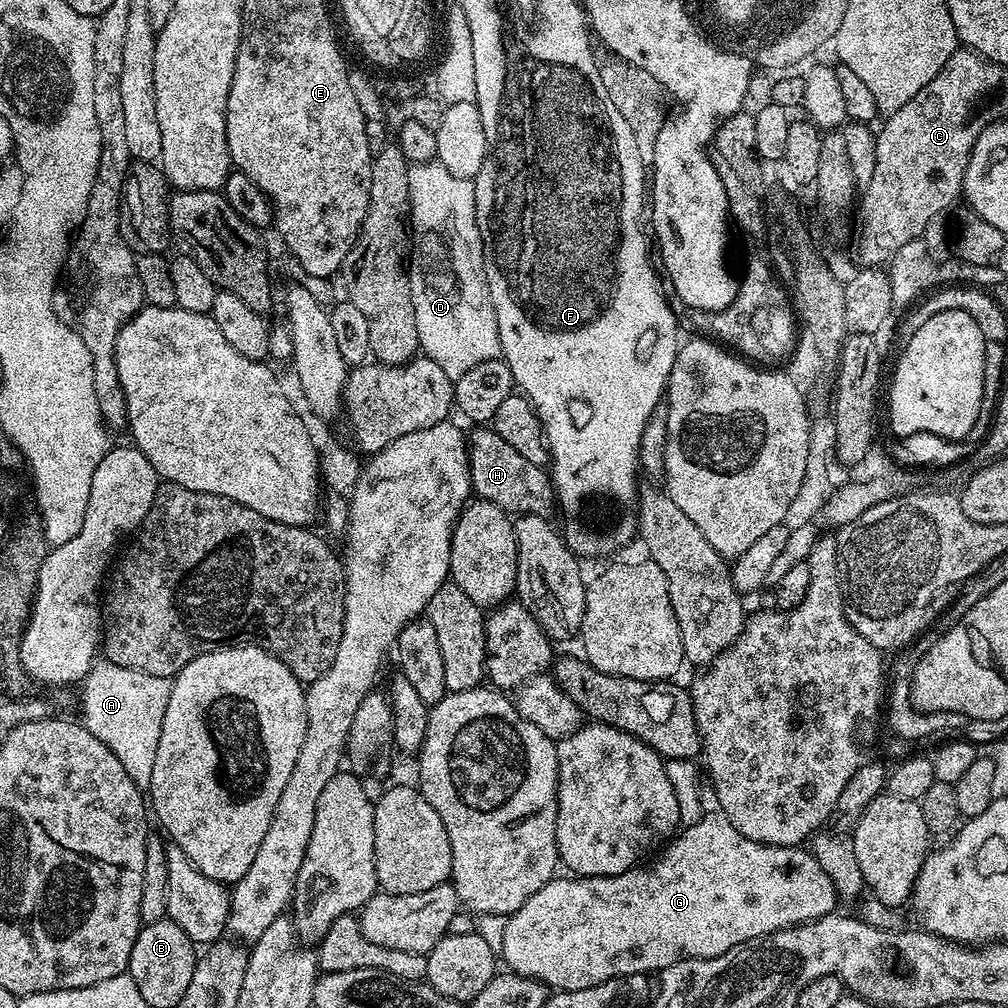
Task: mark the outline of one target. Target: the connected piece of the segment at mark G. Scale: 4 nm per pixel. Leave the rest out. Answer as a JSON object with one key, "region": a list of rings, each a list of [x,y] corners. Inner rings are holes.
{"region":[[[719,810],[705,811],[699,820],[689,823],[652,862],[653,864],[649,868],[637,866],[630,869],[629,872],[623,872],[617,876],[576,876],[575,878],[568,878],[572,880],[553,878],[546,886],[542,886],[542,890],[538,890],[538,894],[530,897],[517,912],[512,913],[511,916],[505,919],[504,937],[502,938],[503,963],[505,960],[508,963],[505,965],[516,975],[525,976],[531,980],[539,980],[541,984],[556,992],[586,990],[599,984],[605,984],[606,981],[613,980],[616,976],[629,976],[635,972],[645,974],[653,972],[652,974],[656,974],[663,969],[669,968],[671,964],[679,960],[705,960],[711,956],[721,956],[726,954],[726,950],[744,944],[748,940],[777,932],[783,928],[790,928],[793,924],[807,924],[823,916],[833,915],[837,911],[838,897],[834,882],[830,882],[826,870],[822,870],[822,866],[818,866],[818,862],[807,847],[783,848],[773,844],[754,842],[750,838],[743,836],[738,830],[734,830],[730,818],[726,818],[726,814]]]}

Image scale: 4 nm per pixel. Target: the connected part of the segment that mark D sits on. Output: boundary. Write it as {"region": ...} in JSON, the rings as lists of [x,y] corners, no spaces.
{"region":[[[439,162],[414,164],[408,169],[410,178],[410,263],[407,265],[410,278],[410,294],[414,298],[414,318],[418,322],[420,352],[428,356],[454,382],[470,366],[478,362],[497,359],[501,355],[498,338],[498,318],[490,298],[484,269],[484,243],[476,221],[473,181],[454,178],[446,166]]]}

